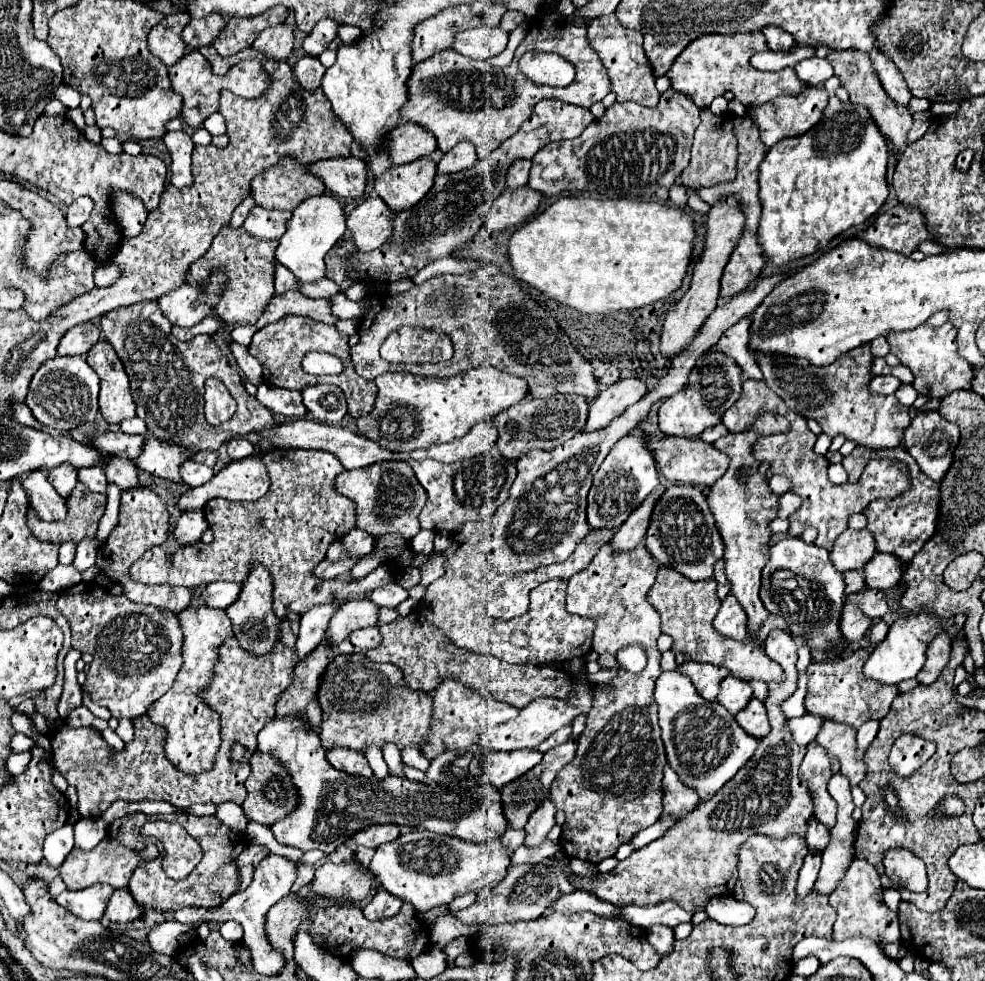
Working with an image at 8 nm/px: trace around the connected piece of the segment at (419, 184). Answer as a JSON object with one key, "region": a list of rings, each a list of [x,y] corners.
{"region":[[[420,158],[404,166],[392,166],[374,180],[374,188],[392,210],[402,212],[428,194],[436,174],[436,164],[430,158]]]}

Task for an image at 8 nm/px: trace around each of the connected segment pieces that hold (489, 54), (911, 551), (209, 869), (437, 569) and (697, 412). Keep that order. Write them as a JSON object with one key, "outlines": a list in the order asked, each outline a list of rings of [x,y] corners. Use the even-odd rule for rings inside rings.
{"outlines":[[[[480,26],[480,28],[472,28],[456,34],[452,48],[458,54],[464,54],[468,58],[490,60],[500,52],[504,52],[506,44],[508,44],[508,32],[504,32],[502,28]]],[[[856,446],[852,450],[852,454],[842,460],[842,466],[850,476],[850,483],[858,482],[868,460],[872,460],[872,458],[900,460],[900,462],[906,462],[910,468],[910,492],[902,494],[900,498],[874,500],[864,510],[864,514],[868,518],[866,528],[872,532],[872,536],[876,540],[876,552],[892,554],[902,562],[902,566],[908,566],[910,560],[914,558],[914,554],[920,552],[920,548],[932,538],[932,534],[936,530],[936,524],[938,524],[938,484],[934,480],[930,480],[926,474],[922,474],[916,460],[900,446],[892,448],[892,450],[868,450],[864,446]]],[[[174,814],[176,822],[182,824],[186,831],[193,836],[204,850],[202,862],[194,868],[190,876],[184,880],[172,880],[164,874],[161,861],[164,854],[150,862],[142,862],[138,870],[134,870],[130,878],[130,894],[140,906],[154,906],[158,910],[180,910],[186,906],[200,906],[200,908],[218,908],[226,898],[238,892],[240,886],[240,874],[236,858],[248,844],[248,836],[244,832],[232,832],[228,826],[224,826],[216,816],[192,816],[192,814]]],[[[434,552],[432,560],[428,560],[428,564],[422,570],[422,586],[430,586],[430,582],[438,580],[444,574],[444,560],[446,556],[442,552]]],[[[712,346],[712,350],[706,350],[706,354],[698,358],[686,386],[668,400],[664,400],[664,404],[660,406],[658,410],[660,430],[666,436],[696,438],[706,428],[720,424],[722,414],[740,398],[740,392],[742,392],[742,382],[738,364],[730,356],[722,354],[716,346]]]]}

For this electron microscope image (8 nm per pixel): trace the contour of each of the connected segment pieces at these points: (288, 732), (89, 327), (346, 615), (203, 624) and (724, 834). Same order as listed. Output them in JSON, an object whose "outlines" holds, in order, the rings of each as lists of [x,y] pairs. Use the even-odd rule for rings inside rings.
{"outlines":[[[[302,714],[274,716],[258,734],[258,750],[272,756],[282,766],[286,766],[286,772],[290,774],[298,790],[298,810],[282,818],[282,822],[276,822],[272,826],[272,832],[280,844],[294,846],[302,852],[318,848],[330,854],[340,844],[344,844],[346,838],[352,838],[358,830],[364,830],[366,826],[372,826],[372,824],[398,824],[398,826],[410,826],[410,828],[424,828],[436,834],[458,836],[460,840],[468,840],[468,842],[486,842],[490,830],[504,834],[508,826],[502,814],[500,792],[494,786],[490,786],[490,782],[478,784],[472,788],[450,788],[434,782],[412,782],[404,776],[392,776],[392,774],[386,776],[384,780],[378,780],[374,776],[362,778],[362,776],[352,776],[332,768],[330,762],[326,760],[326,750],[320,742],[320,732],[310,728],[308,720]]],[[[82,322],[82,324],[70,328],[62,336],[62,340],[58,344],[58,354],[60,356],[74,356],[74,354],[84,356],[86,350],[90,350],[98,340],[100,340],[98,326],[92,322]]],[[[350,600],[342,604],[342,608],[334,614],[328,626],[328,642],[338,646],[342,640],[350,636],[350,632],[366,626],[378,626],[380,606],[374,606],[370,600]]],[[[190,606],[178,614],[178,620],[184,630],[184,644],[182,644],[184,666],[178,672],[174,686],[150,706],[148,716],[152,718],[152,722],[166,728],[166,744],[164,744],[166,758],[181,772],[197,775],[212,769],[214,756],[218,754],[220,748],[220,718],[212,708],[208,708],[202,702],[200,692],[212,680],[214,666],[218,662],[218,646],[228,636],[232,636],[232,624],[224,610],[208,606],[202,608]]],[[[774,630],[774,632],[770,632],[770,636],[764,644],[764,652],[768,654],[770,660],[774,660],[782,666],[786,678],[778,684],[776,682],[768,684],[768,696],[764,698],[764,706],[768,710],[768,720],[772,724],[772,732],[764,740],[760,740],[754,756],[738,770],[738,774],[732,780],[728,780],[724,784],[724,788],[718,794],[714,794],[710,800],[698,804],[698,810],[692,810],[686,818],[678,820],[662,838],[658,838],[658,840],[650,842],[648,846],[632,852],[626,860],[618,862],[618,866],[610,874],[598,874],[594,880],[576,876],[574,882],[572,882],[574,888],[594,892],[596,896],[600,896],[606,902],[616,904],[616,906],[626,906],[630,902],[636,904],[636,906],[652,906],[652,904],[660,904],[664,900],[674,900],[684,910],[694,912],[696,908],[702,910],[708,904],[708,900],[714,898],[714,896],[732,894],[738,879],[738,846],[748,836],[764,834],[764,836],[770,836],[774,840],[782,840],[782,838],[788,838],[788,836],[796,834],[796,836],[806,838],[808,820],[814,816],[814,804],[812,804],[812,798],[810,798],[810,788],[806,786],[806,782],[802,782],[800,772],[798,772],[800,762],[806,754],[806,748],[798,746],[794,742],[794,738],[792,738],[792,734],[786,726],[788,718],[780,708],[780,704],[796,692],[796,680],[798,680],[796,644],[794,644],[794,640],[788,632]]]]}

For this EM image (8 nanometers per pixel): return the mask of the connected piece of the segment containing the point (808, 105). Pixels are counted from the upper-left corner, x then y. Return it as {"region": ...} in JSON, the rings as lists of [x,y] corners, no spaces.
{"region":[[[806,86],[806,90],[802,90],[802,94],[798,94],[798,96],[778,96],[778,98],[774,98],[774,102],[766,102],[762,106],[752,106],[748,110],[748,116],[758,126],[760,140],[764,142],[764,146],[770,148],[782,138],[800,136],[800,134],[808,132],[822,118],[822,112],[824,112],[826,104],[828,104],[826,88]]]}

